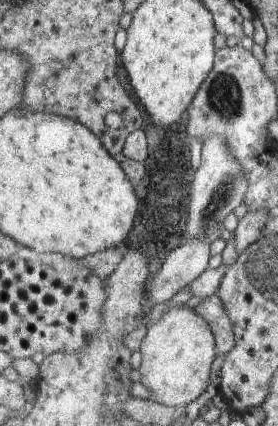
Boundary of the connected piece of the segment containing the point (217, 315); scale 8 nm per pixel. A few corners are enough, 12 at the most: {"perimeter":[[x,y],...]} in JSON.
{"perimeter":[[209,295],[195,310],[210,322],[218,352],[235,348],[231,317],[221,297]]}

